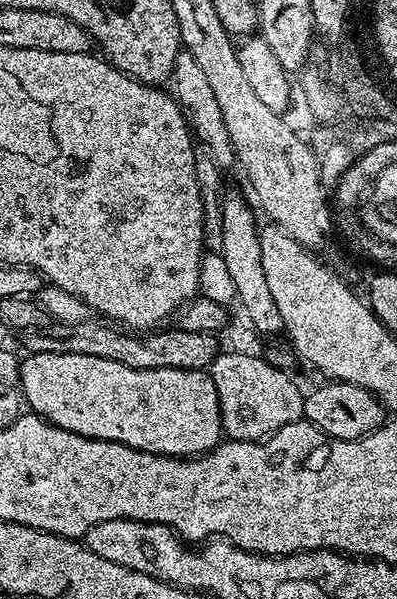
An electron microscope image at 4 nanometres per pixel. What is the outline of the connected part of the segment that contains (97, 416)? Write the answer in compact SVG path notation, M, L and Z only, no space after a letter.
M79 352L72 353L34 353L28 354L29 358L20 362L21 379L19 382L20 392L27 402L28 408L39 417L44 417L53 425L63 427L75 435L83 435L91 439L103 439L104 441L118 441L127 447L142 449L148 453L161 453L164 457L191 457L204 455L210 449L220 445L223 440L223 426L221 423L221 396L217 394L215 383L203 369L176 369L175 367L159 367L158 369L136 369L127 367L118 361L101 359L95 355L83 355Z

